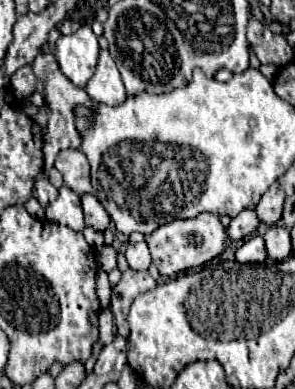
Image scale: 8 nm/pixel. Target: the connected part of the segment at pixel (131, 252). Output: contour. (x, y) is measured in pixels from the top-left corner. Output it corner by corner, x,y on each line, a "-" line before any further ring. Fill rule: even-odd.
141,241
141,243
129,243
129,247
125,251
125,257
127,257
129,267
137,269
137,271
145,271
151,265
151,253
149,253
145,241

